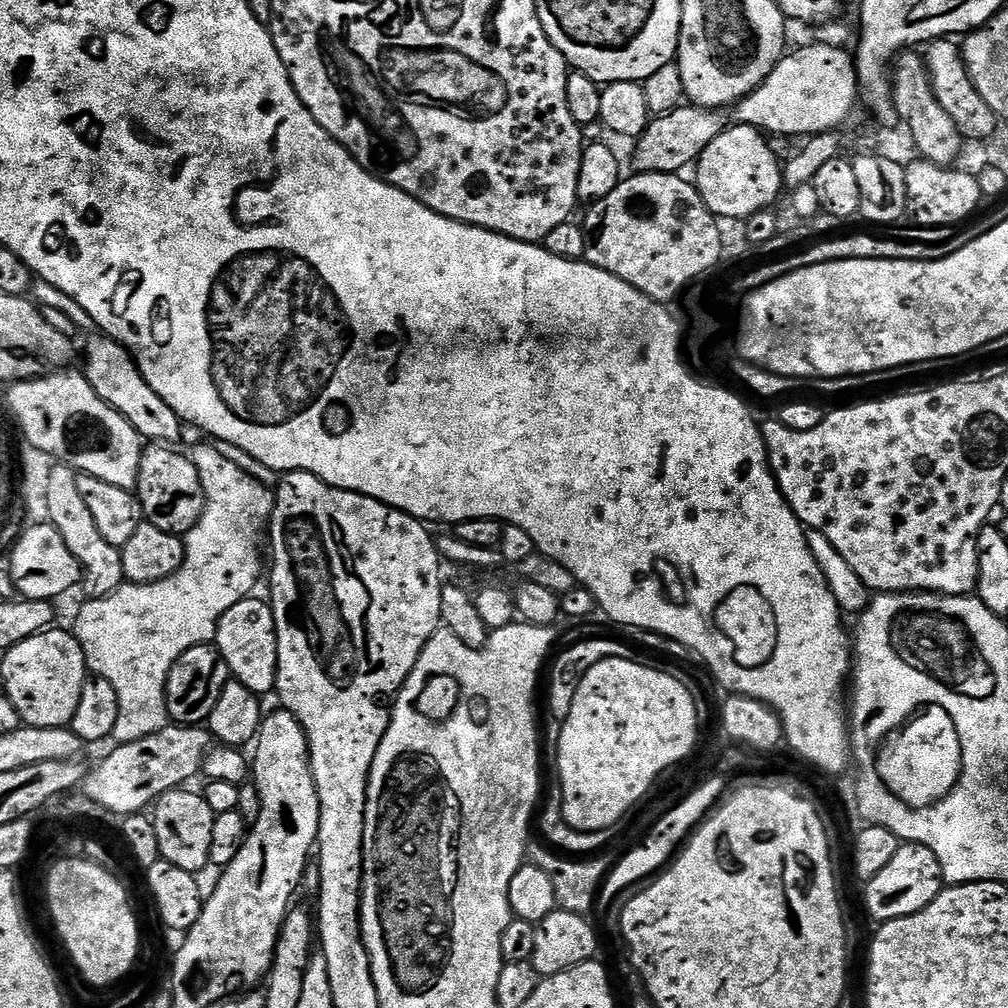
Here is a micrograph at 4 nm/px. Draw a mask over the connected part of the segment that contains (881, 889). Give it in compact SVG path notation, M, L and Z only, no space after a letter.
M904 842L897 847L894 858L874 878L863 885L864 908L876 919L876 922L906 918L910 914L918 914L945 887L942 866L938 858L934 858L934 850L921 844Z

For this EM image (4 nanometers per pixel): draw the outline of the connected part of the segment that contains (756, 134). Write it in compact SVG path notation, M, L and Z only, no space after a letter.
M733 123L706 150L702 150L700 159L694 165L694 183L699 190L700 197L706 202L707 208L718 218L730 218L732 220L747 220L752 215L771 209L778 198L778 194L784 188L781 161L776 160L772 153L772 145L766 139L765 133L759 128L751 128L745 124Z

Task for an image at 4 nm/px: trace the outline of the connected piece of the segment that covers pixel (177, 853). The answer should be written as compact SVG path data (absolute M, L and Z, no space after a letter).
M181 786L161 796L154 808L152 825L158 834L161 857L174 862L174 866L182 866L182 870L200 874L210 864L210 838L214 835L217 815L214 810L210 810L199 791L187 792L188 790Z

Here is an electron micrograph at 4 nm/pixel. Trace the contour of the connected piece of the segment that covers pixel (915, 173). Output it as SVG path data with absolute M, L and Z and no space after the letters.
M916 158L912 165L905 167L906 194L908 195L908 212L924 228L940 228L943 224L956 224L960 226L965 223L967 216L977 215L976 207L982 203L980 194L980 181L975 175L968 172L959 172L959 167L953 166L943 168L932 164L923 158Z

